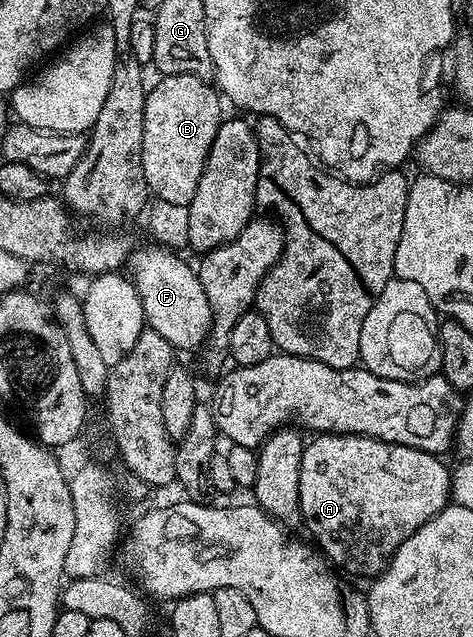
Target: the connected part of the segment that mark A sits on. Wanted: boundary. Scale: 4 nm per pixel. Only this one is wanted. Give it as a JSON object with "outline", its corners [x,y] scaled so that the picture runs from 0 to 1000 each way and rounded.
{"outline":[[[689,680],[670,683],[647,697],[641,708],[641,721],[632,733],[632,796],[636,797],[636,815],[643,829],[653,829],[658,841],[670,848],[668,860],[715,895],[732,893],[738,900],[748,900],[755,906],[795,907],[799,900],[812,900],[814,892],[822,889],[822,879],[831,876],[837,862],[869,840],[877,840],[877,834],[886,834],[886,827],[894,827],[894,821],[903,821],[903,815],[911,815],[924,804],[943,793],[951,791],[953,776],[949,771],[949,758],[953,754],[951,732],[941,732],[930,716],[920,711],[896,711],[877,702],[852,702],[835,695],[818,695],[816,692],[797,692],[789,686],[755,686],[748,680]]]}

